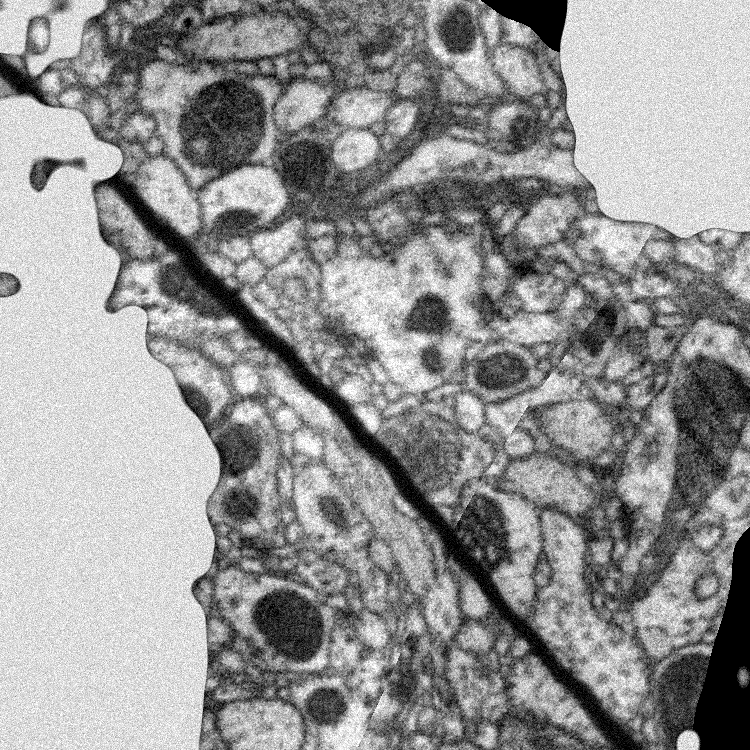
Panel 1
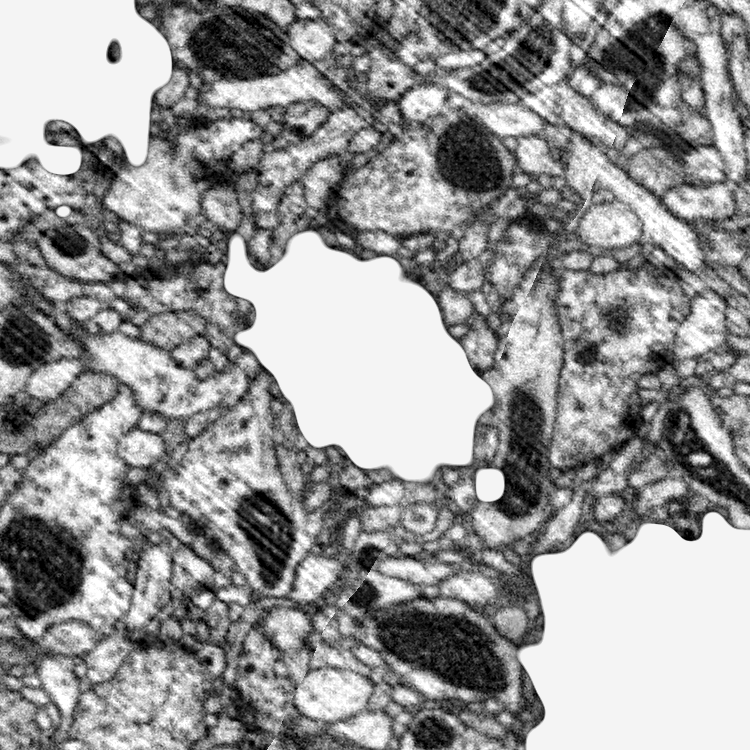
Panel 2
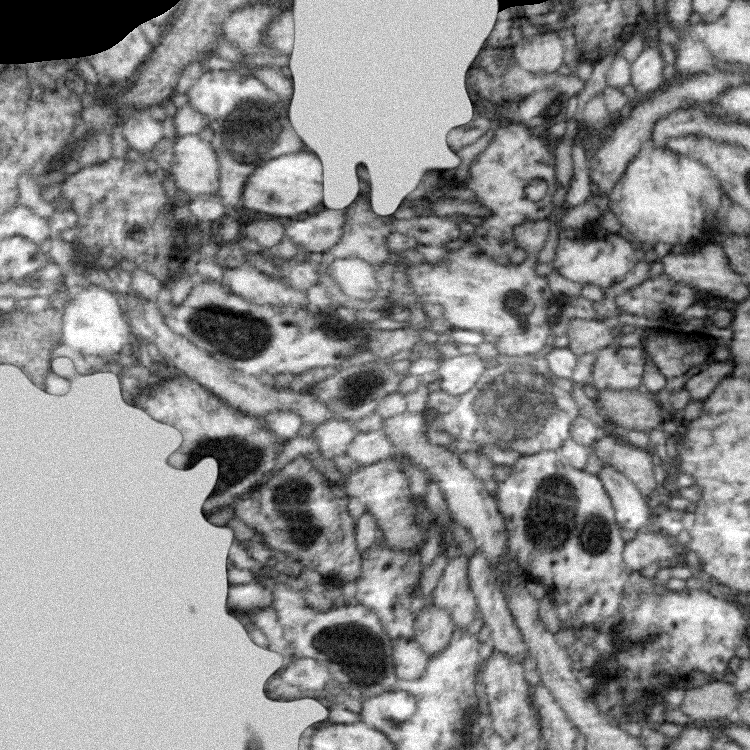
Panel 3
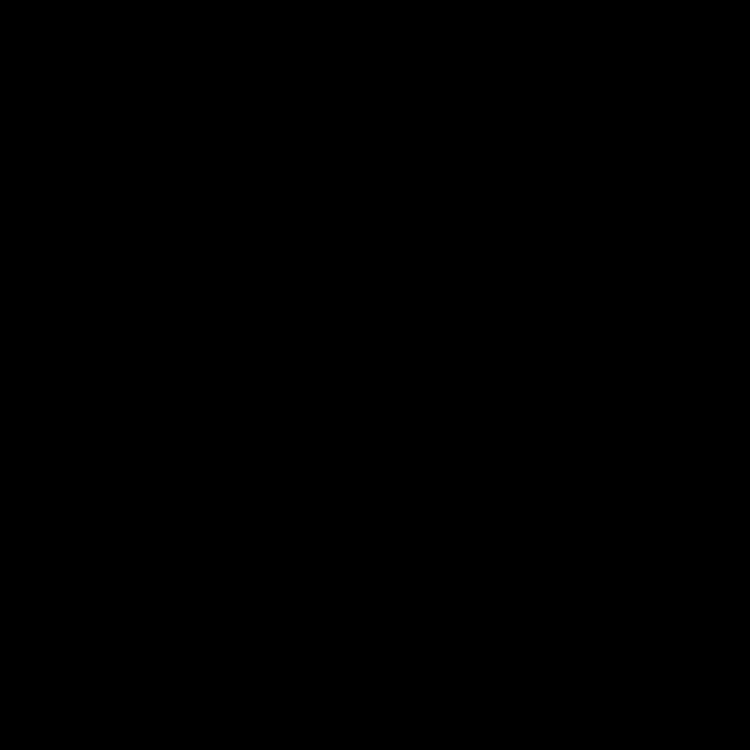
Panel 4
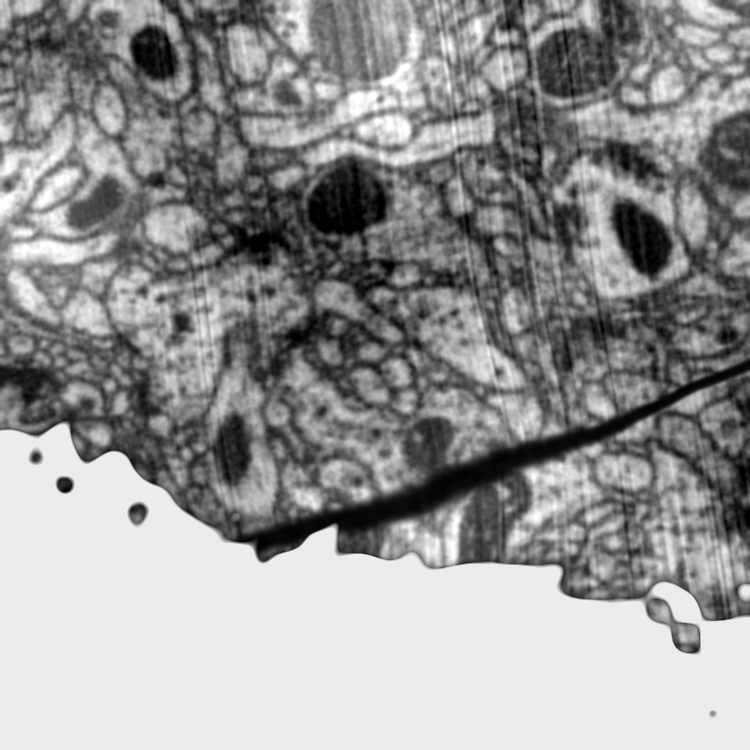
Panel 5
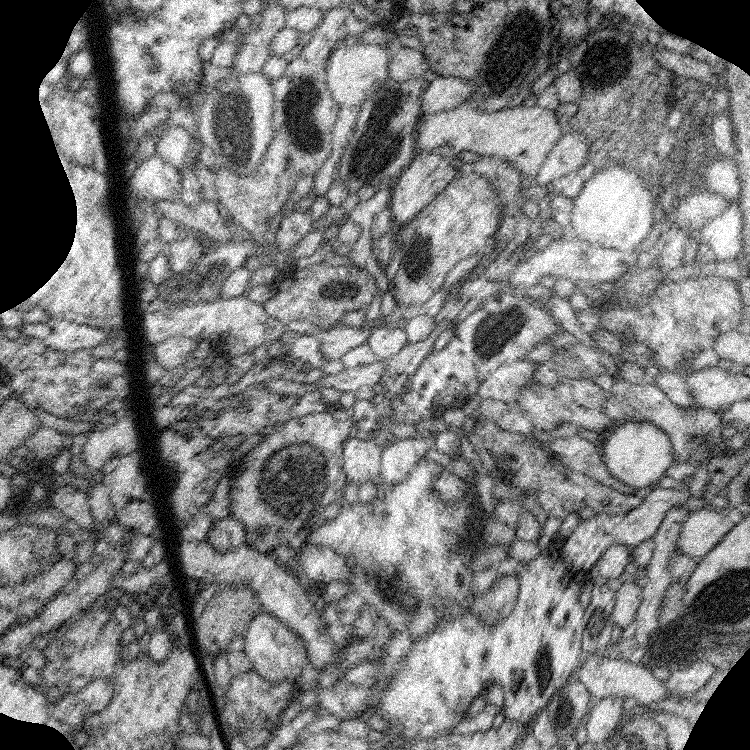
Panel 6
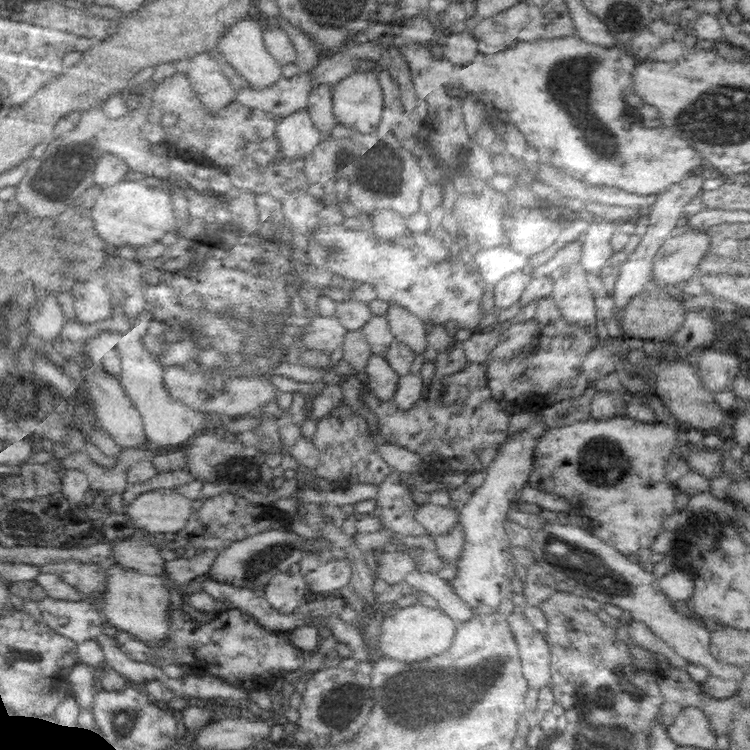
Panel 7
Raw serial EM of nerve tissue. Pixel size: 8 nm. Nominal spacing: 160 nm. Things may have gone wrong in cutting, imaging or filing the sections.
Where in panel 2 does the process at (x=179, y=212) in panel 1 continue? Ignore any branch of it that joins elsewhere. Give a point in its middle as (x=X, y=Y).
(x=578, y=8)

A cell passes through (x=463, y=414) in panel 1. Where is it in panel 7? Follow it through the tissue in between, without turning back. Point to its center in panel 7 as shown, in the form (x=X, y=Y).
(x=597, y=253)

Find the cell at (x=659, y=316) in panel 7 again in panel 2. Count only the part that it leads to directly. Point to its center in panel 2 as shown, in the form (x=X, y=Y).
(x=165, y=331)

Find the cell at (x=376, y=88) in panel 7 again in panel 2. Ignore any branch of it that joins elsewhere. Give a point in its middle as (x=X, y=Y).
(x=418, y=104)

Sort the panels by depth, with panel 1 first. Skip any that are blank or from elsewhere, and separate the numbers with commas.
1, 3, 6, 7, 5, 2

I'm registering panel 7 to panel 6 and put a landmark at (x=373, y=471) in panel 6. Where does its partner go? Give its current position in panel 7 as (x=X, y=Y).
(x=512, y=283)

